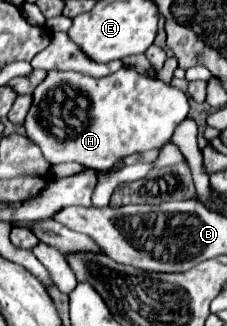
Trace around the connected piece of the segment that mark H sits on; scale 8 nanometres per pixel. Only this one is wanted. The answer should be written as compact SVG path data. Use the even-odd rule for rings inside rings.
M120 68L118 72L104 78L93 78L75 71L51 70L48 71L46 80L33 92L33 103L26 116L24 127L27 137L40 146L44 158L50 164L78 162L88 168L110 170L118 158L136 152L146 152L150 148L160 148L162 144L170 142L176 124L184 120L184 116L188 116L188 96L182 90L164 84L158 78L142 76L134 68ZM39 104L60 104L60 136L48 132L50 128L58 130L58 116L52 116L52 124L50 124L48 114L39 116ZM39 118L44 118L44 124L39 124Z

